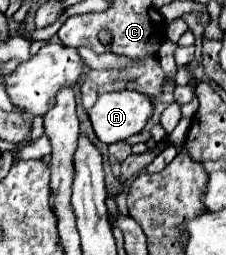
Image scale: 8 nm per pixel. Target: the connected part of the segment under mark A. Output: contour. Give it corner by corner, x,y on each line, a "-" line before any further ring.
125,89
101,95
95,107
89,111
89,119
99,141
115,143
141,133
147,121
153,117
153,111
153,99

